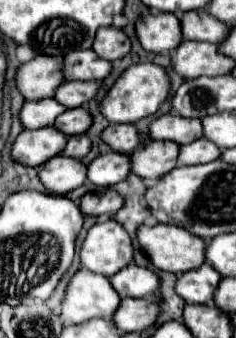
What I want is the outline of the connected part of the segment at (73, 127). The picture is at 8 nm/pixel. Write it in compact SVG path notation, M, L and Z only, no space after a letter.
M72 108L72 110L66 110L62 112L56 122L54 122L54 128L58 128L62 134L66 136L74 136L74 134L84 134L92 124L92 118L88 114L86 108Z

